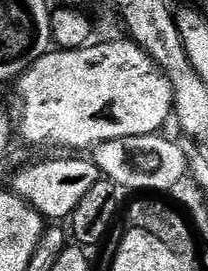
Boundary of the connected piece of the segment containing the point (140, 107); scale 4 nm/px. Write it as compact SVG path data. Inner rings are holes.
M121 37L122 39L114 39L111 43L91 42L84 47L78 47L74 51L65 49L52 49L44 57L40 57L40 61L36 61L29 67L18 80L18 99L22 102L22 123L20 119L20 139L26 143L35 143L36 146L42 147L75 147L75 152L82 153L87 149L99 147L104 141L116 141L120 137L132 137L133 135L152 135L163 130L162 126L166 122L171 122L172 112L174 110L174 89L170 84L165 72L162 71L160 65L156 63L148 55L146 50L136 42L129 38Z

